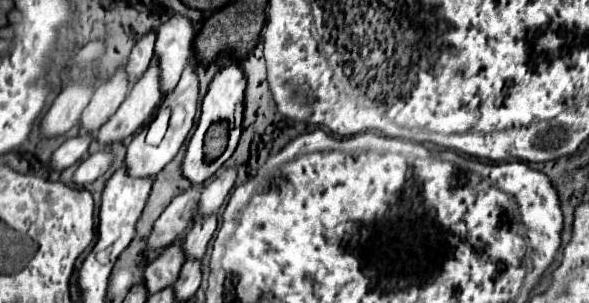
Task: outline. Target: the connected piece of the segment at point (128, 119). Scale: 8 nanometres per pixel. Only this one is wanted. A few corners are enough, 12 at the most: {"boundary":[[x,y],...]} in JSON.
{"boundary":[[152,60],[96,142],[110,146],[152,118],[162,92]]}

